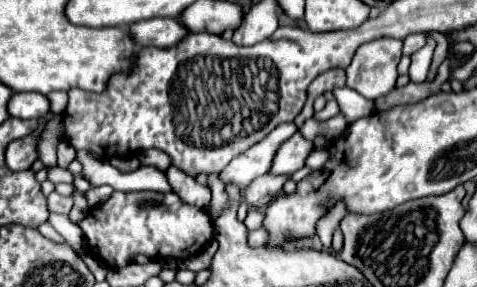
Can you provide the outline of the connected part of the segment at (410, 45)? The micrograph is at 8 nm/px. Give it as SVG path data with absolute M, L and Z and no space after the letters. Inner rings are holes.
M416 33L410 37L406 37L403 40L402 54L411 56L418 48L422 48L422 46L426 44L426 36L424 33ZM418 42L420 42L420 44L418 44Z

